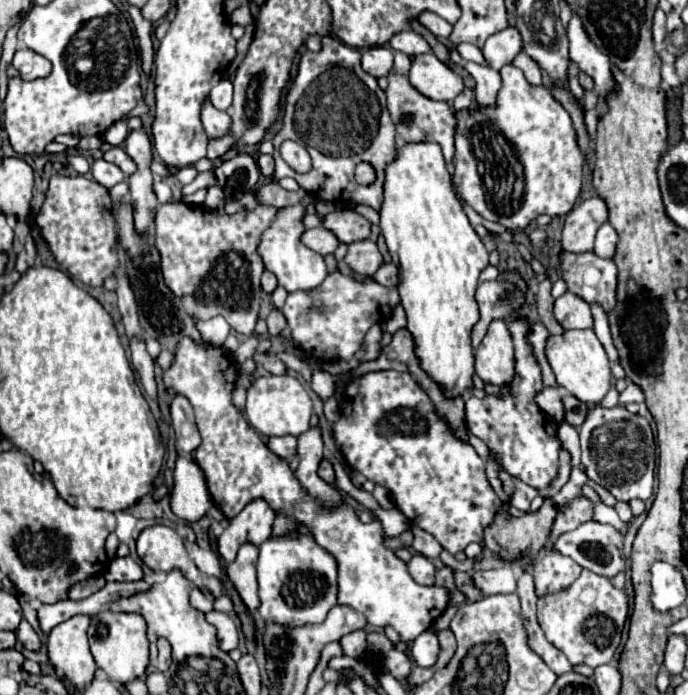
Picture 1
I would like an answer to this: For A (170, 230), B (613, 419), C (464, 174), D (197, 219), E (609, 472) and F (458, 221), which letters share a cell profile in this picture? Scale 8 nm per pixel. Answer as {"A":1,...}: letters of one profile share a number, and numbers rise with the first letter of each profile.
{"A":1,"B":2,"C":3,"D":1,"E":2,"F":4}

